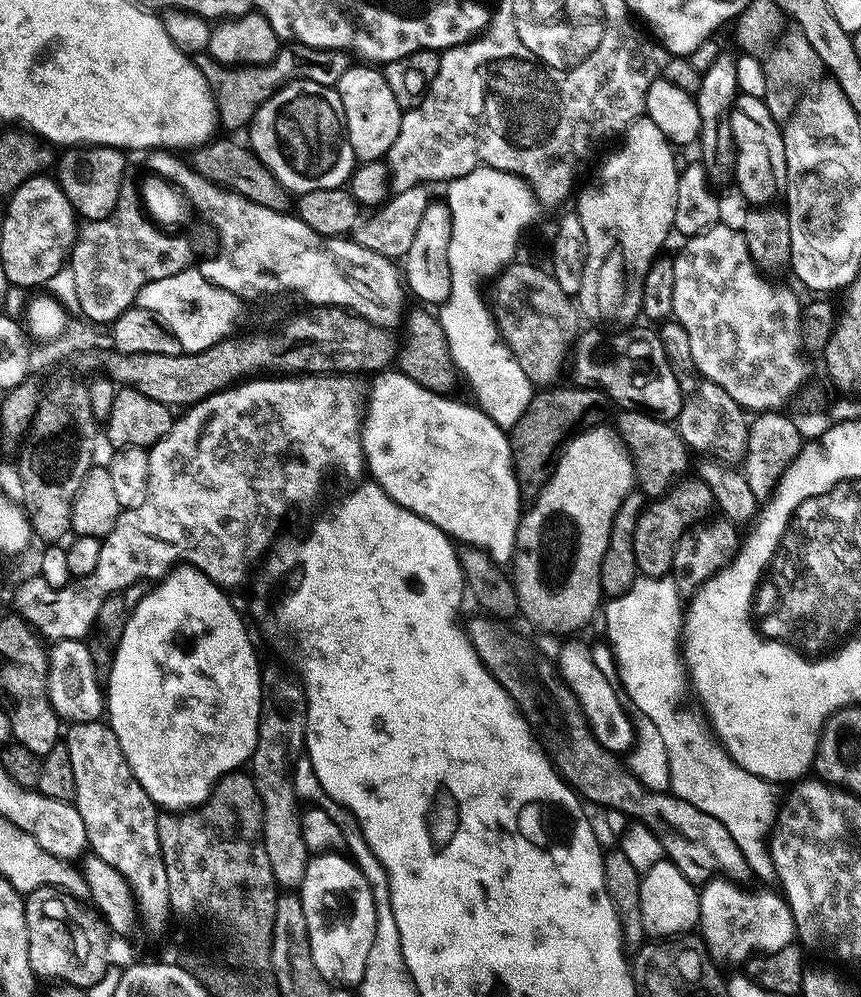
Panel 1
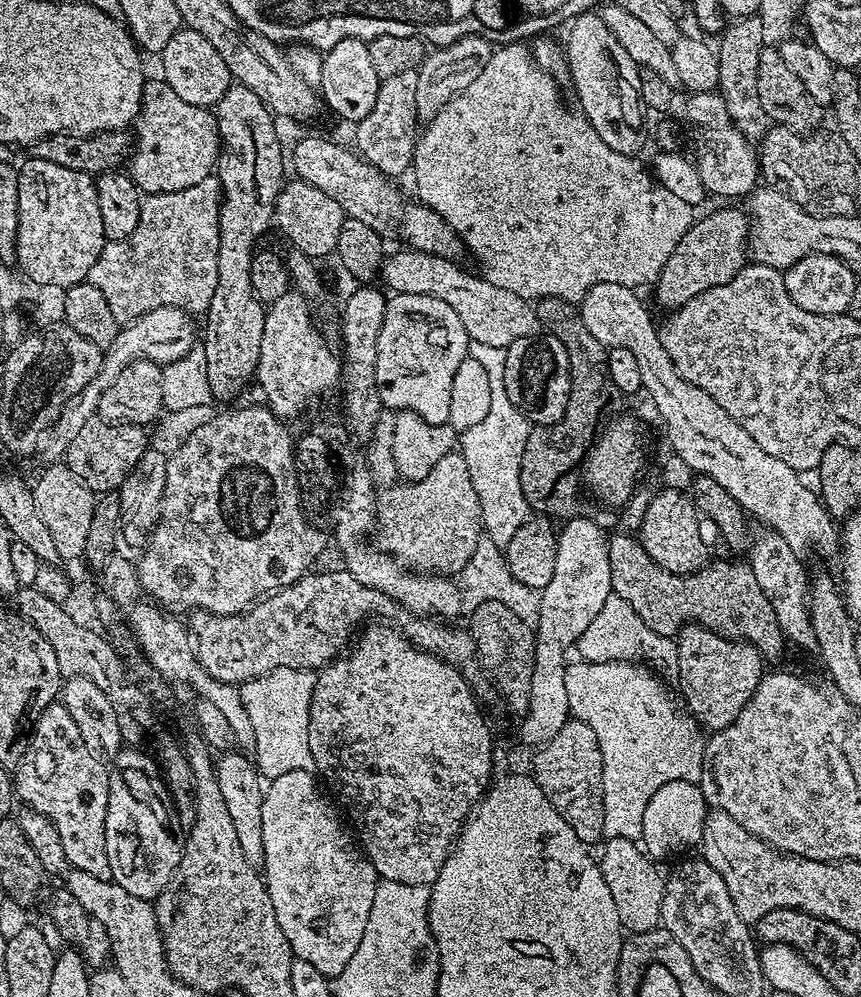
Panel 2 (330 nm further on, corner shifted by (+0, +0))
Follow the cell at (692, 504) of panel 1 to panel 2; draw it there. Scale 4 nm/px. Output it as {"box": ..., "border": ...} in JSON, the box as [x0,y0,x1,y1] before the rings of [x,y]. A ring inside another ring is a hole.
{"box":[607,534,786,661],"border":[[[616,534],[607,537],[611,595],[622,598],[622,602],[630,602],[634,614],[638,614],[650,630],[675,637],[685,624],[703,624],[728,640],[752,644],[765,661],[783,658],[786,641],[778,626],[778,618],[774,618],[774,606],[770,606],[766,594],[762,594],[748,563],[713,559],[697,572],[679,576],[658,566],[635,535],[613,535]]]}

